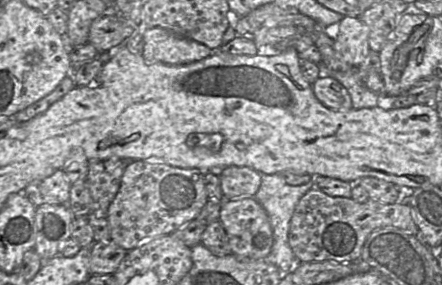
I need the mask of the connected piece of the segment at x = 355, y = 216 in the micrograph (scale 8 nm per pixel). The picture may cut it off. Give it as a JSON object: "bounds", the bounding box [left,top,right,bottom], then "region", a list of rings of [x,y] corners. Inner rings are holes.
{"bounds":[289,188,418,263],"region":[[[313,188],[298,202],[290,222],[289,243],[295,256],[303,263],[307,262],[351,262],[362,260],[361,254],[368,236],[376,229],[396,227],[411,235],[418,235],[413,210],[407,203],[385,204],[369,198],[365,203],[357,203],[351,198],[329,196],[322,190]]]}

